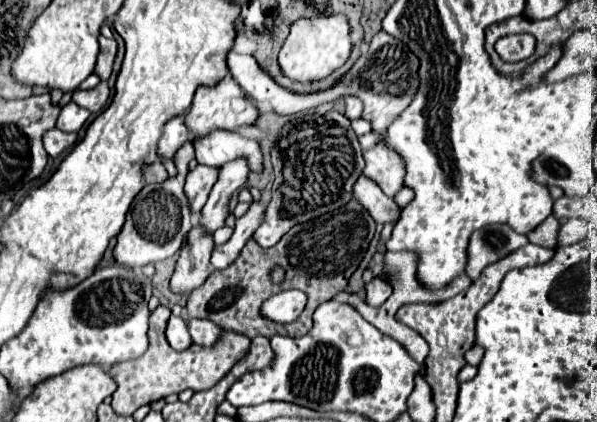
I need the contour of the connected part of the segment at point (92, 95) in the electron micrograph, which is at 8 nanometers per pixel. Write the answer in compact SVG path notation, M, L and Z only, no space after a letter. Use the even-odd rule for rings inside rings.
M101 81L95 89L87 89L87 91L77 89L77 91L73 93L73 101L75 101L79 107L91 111L91 113L101 111L101 109L105 107L107 99L109 99L109 85L107 85L105 81Z

